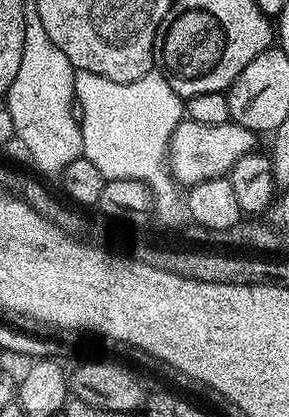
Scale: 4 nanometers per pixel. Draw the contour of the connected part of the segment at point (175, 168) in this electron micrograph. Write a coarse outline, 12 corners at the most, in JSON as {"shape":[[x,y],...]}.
{"shape":[[185,118],[173,130],[172,175],[183,186],[224,178],[256,151],[256,133]]}

